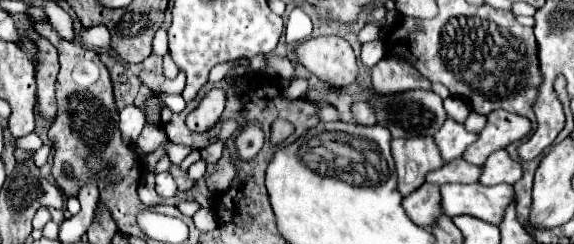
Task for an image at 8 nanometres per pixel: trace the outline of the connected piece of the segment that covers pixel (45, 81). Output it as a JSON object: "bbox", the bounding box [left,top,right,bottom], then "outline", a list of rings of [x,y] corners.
{"bbox":[26,29,59,122],"outline":[[[34,29],[26,32],[29,40],[39,46],[39,70],[37,70],[37,108],[44,119],[53,122],[57,112],[55,96],[55,84],[59,62],[57,62],[57,50],[41,38]]]}

